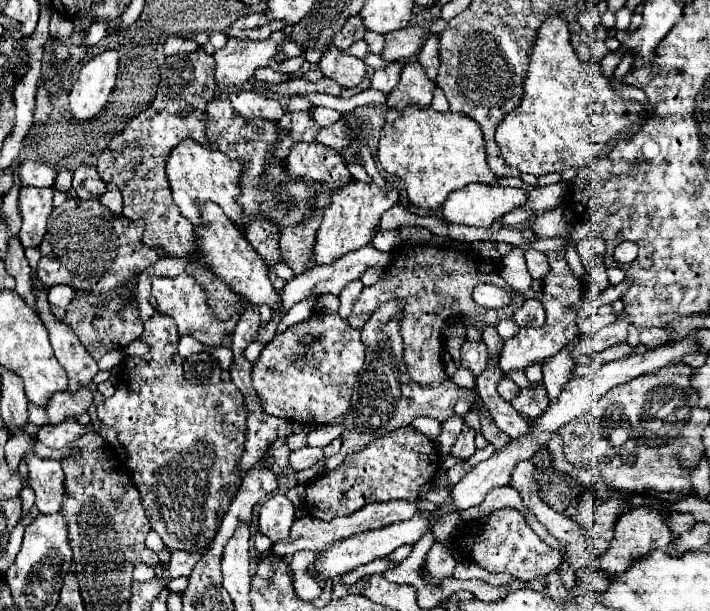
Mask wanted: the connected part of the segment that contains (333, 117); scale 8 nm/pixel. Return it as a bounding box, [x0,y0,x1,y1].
[311,106,341,126]

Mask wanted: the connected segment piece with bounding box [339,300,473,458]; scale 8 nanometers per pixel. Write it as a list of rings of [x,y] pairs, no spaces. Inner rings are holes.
[[[389,300],[361,328],[361,342],[365,346],[365,366],[353,386],[351,408],[341,422],[345,426],[341,434],[341,458],[351,454],[353,450],[369,446],[383,434],[411,426],[417,416],[429,416],[439,422],[445,422],[453,416],[453,406],[457,400],[473,400],[471,390],[459,388],[450,378],[433,385],[415,384],[415,380],[411,380],[403,362],[403,340],[399,334],[401,308],[401,302]]]

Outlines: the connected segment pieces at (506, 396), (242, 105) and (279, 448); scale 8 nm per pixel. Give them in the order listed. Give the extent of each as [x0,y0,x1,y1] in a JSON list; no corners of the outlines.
[[497,378,519,402],[231,92,283,122],[269,438,289,476]]

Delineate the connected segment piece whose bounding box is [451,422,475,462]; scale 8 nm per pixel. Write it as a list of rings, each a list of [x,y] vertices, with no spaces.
[[[465,422],[465,426],[457,438],[457,444],[451,448],[451,454],[459,456],[465,462],[473,452],[475,452],[475,430]]]

